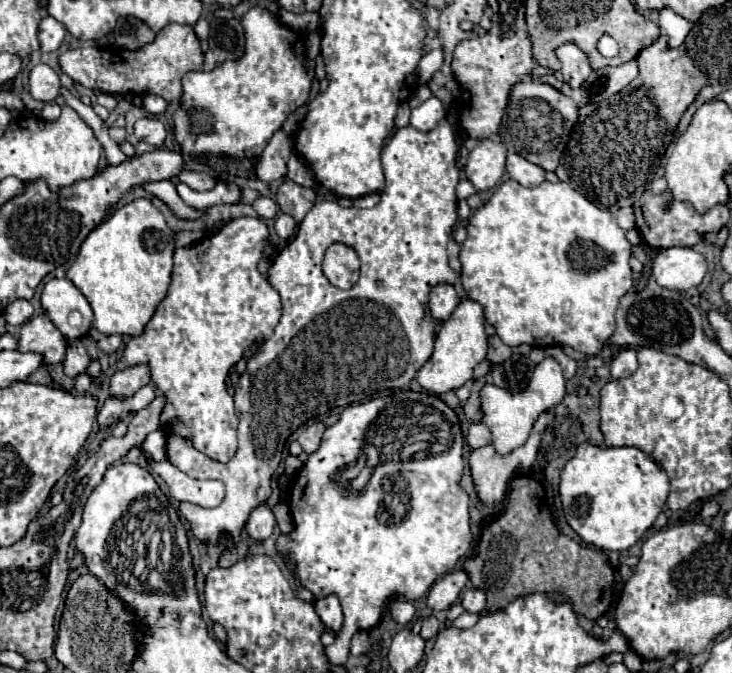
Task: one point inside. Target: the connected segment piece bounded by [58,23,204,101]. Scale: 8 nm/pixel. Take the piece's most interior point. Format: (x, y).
(157, 68)

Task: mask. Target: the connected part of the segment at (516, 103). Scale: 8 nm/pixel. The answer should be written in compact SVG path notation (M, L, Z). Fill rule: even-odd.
M522 81L516 83L510 93L510 101L500 127L500 139L508 151L522 155L544 171L556 171L560 155L576 121L578 107L572 103L572 99L542 81Z

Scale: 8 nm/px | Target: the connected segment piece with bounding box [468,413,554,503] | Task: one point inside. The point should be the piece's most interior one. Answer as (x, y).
(492, 472)

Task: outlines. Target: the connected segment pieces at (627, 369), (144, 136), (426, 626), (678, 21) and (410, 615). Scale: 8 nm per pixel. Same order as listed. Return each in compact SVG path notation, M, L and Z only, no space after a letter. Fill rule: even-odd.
M622 349L610 363L610 377L612 379L622 379L632 375L638 369L636 361L636 351L634 349Z
M144 117L144 119L136 121L134 135L140 141L146 141L146 143L156 145L156 147L162 147L164 139L166 139L166 127L158 119L154 119L154 117Z
M430 615L424 623L422 623L422 631L420 631L420 637L422 639L434 639L438 635L438 629L440 629L440 623L434 615Z
M662 9L660 11L660 29L662 29L662 35L668 37L668 45L674 49L678 45L682 45L682 41L686 39L686 35L690 33L692 29L692 23L686 21L684 17L676 15L674 11L670 9Z
M394 599L390 603L390 615L394 621L402 623L402 625L408 625L412 619L414 619L414 607L412 603L408 601L400 601L400 599Z

